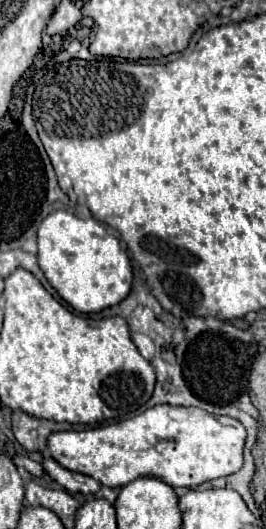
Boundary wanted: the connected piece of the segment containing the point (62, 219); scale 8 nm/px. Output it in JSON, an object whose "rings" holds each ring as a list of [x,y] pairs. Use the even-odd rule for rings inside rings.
{"rings":[[[64,209],[50,213],[38,229],[38,263],[58,295],[80,313],[118,305],[132,289],[130,259],[116,235],[96,219],[80,219]]]}

